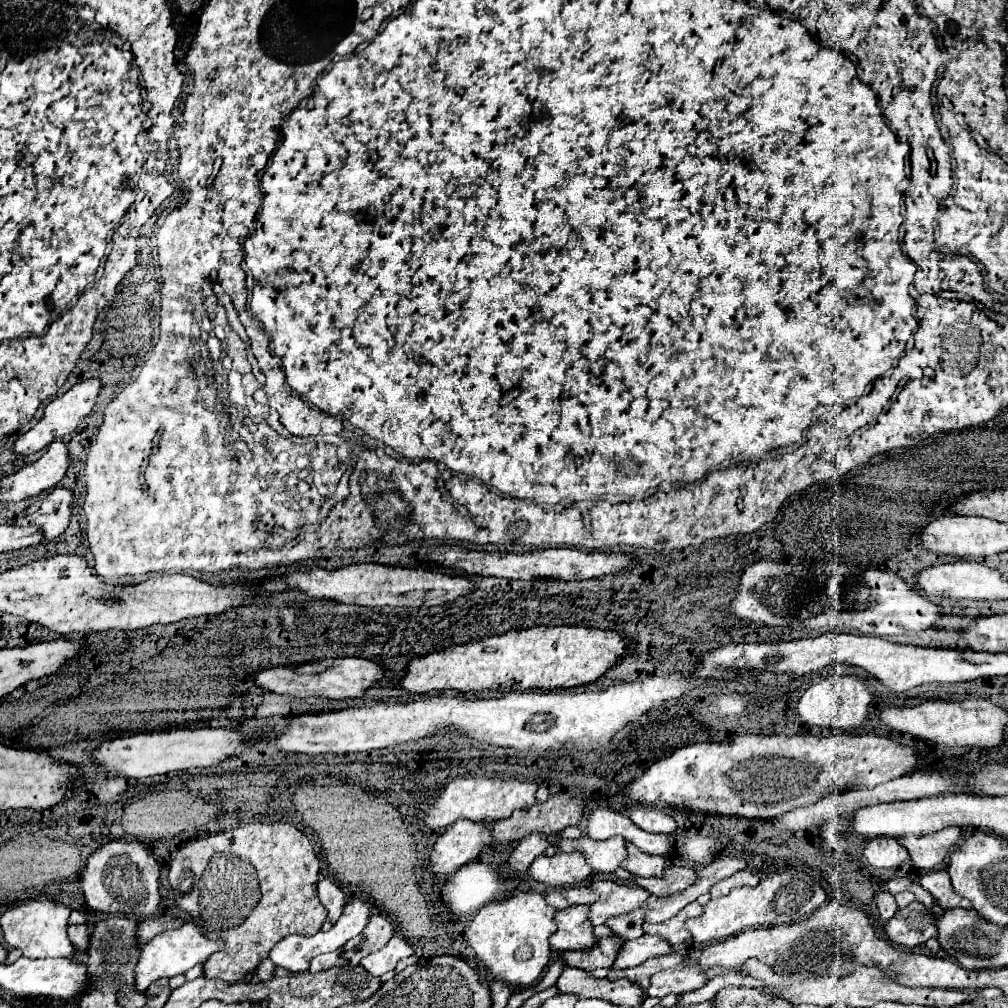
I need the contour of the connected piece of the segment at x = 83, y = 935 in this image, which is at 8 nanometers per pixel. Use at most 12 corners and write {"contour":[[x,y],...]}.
{"contour":[[68,925],[76,953],[88,947],[88,925]]}

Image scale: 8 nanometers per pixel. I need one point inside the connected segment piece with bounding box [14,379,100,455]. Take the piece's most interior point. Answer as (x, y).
(61, 416)

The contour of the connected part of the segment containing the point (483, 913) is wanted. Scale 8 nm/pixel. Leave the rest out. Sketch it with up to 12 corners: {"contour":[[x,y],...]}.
{"contour":[[540,893],[484,905],[470,947],[496,979],[532,985],[552,955]]}

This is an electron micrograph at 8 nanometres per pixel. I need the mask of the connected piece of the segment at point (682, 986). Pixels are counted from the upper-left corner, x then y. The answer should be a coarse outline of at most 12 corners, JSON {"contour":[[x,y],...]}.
{"contour":[[700,967],[668,969],[650,979],[650,997],[688,993],[706,983]]}

